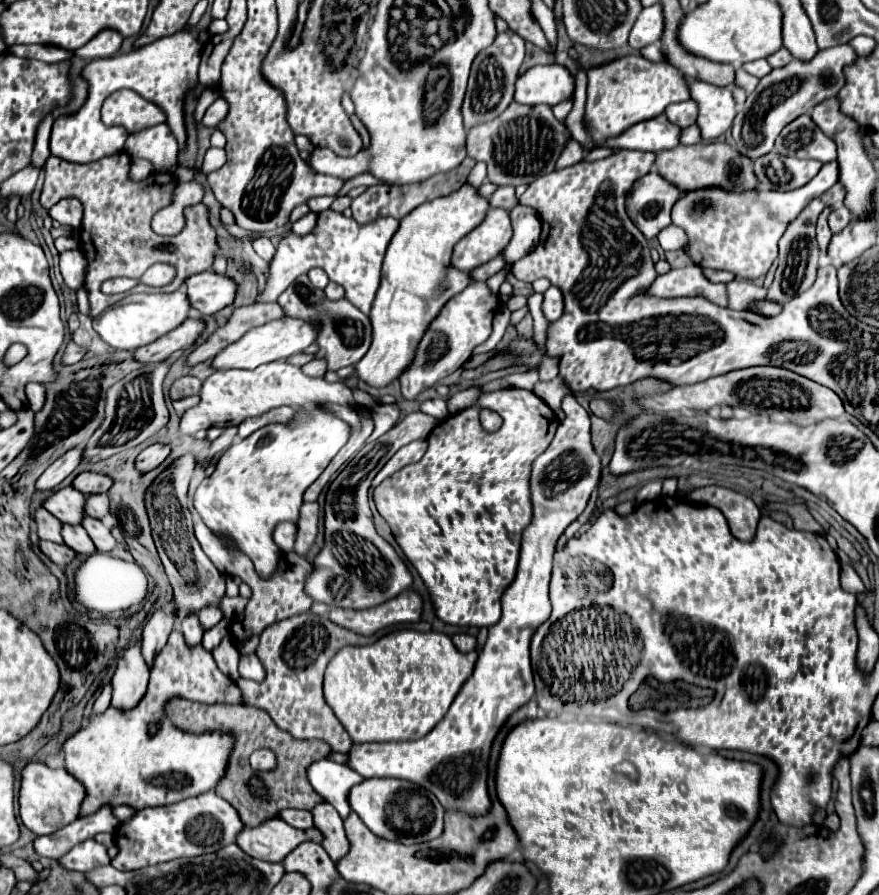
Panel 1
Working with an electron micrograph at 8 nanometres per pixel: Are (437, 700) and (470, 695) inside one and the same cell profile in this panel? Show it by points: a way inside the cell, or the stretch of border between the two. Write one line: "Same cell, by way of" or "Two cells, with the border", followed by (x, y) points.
Two cells, with the border (370, 743), (423, 739), (444, 718), (448, 709), (452, 706), (456, 695), (461, 691), (462, 685), (474, 674), (479, 655), (478, 651)

